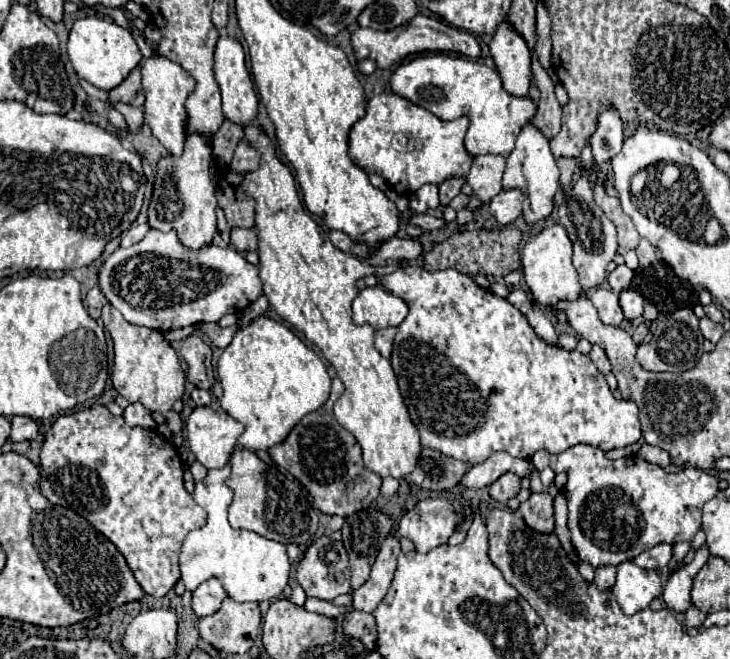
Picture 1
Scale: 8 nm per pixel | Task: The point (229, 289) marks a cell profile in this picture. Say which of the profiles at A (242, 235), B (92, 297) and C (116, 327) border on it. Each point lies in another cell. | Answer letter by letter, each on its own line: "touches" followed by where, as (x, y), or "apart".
A: touches (236, 249)
B: touches (103, 293)
C: touches (132, 323)

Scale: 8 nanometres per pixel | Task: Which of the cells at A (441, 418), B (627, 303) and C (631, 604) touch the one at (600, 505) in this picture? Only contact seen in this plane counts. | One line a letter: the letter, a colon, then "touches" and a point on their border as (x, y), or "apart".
A: touches (579, 443)
B: apart
C: touches (624, 561)

